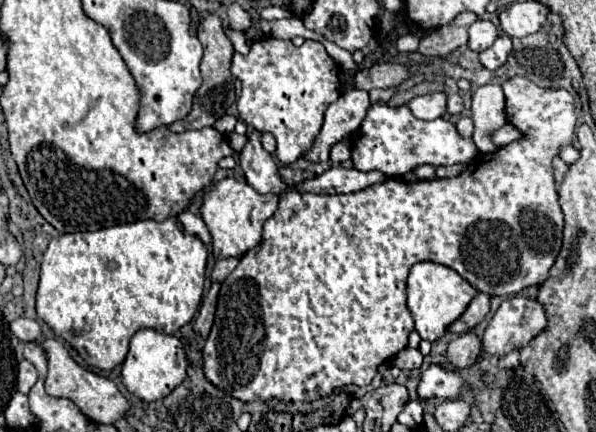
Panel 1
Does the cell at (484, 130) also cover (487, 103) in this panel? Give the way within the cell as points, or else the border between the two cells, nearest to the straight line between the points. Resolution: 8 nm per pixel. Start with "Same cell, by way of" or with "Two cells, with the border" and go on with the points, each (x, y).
Same cell, by way of (483, 124)

